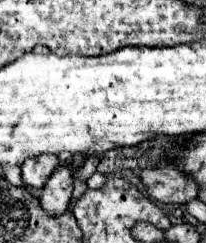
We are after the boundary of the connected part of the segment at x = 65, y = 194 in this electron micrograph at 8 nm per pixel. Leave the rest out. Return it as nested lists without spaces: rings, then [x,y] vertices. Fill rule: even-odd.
[[[58,167],[42,187],[40,205],[50,215],[60,215],[66,211],[72,199],[72,173],[68,167]]]

